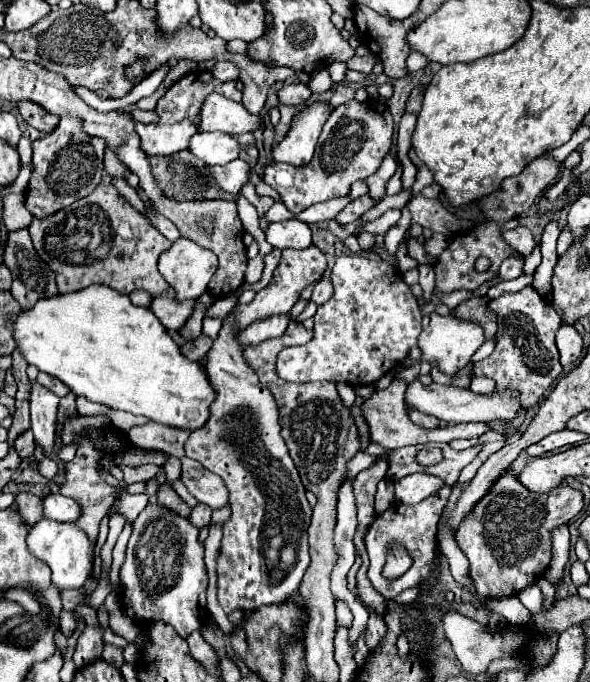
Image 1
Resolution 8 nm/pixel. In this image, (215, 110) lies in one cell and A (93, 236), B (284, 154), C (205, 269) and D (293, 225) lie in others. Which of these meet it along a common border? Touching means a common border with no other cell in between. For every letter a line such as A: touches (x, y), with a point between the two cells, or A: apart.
A: apart
B: apart
C: apart
D: apart

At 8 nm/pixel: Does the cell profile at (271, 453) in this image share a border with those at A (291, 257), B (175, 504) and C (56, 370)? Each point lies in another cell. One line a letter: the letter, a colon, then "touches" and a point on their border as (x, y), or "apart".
A: touches (235, 324)
B: apart
C: touches (210, 403)

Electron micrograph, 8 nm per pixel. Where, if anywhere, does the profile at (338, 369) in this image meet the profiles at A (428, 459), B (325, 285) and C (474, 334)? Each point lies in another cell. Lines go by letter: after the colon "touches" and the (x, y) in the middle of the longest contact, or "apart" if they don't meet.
A: apart
B: touches (332, 293)
C: touches (419, 336)

